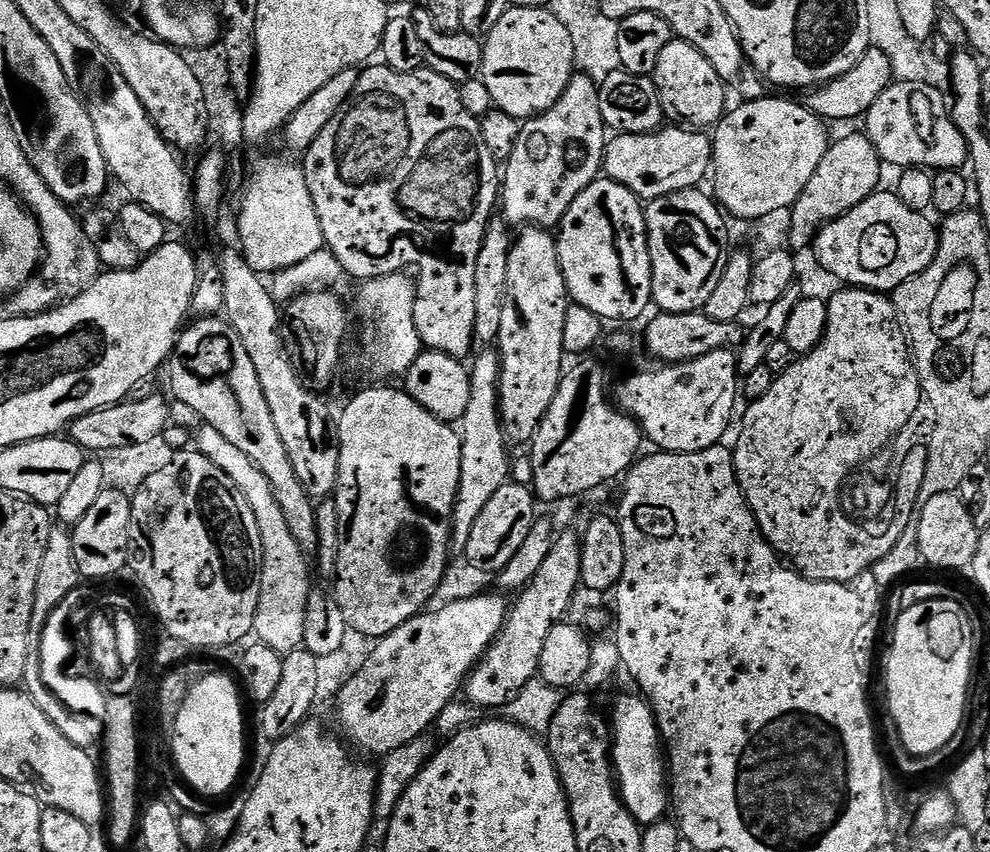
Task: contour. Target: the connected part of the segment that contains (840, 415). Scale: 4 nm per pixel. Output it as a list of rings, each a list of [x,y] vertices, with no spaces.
[[[844,286],[839,289],[832,297],[827,297],[828,317],[826,318],[826,334],[822,338],[822,342],[818,342],[818,346],[814,346],[814,350],[810,350],[806,355],[799,357],[790,366],[790,370],[783,372],[781,376],[775,377],[770,390],[762,395],[762,398],[751,401],[747,405],[749,407],[744,412],[744,421],[740,424],[740,437],[734,443],[734,466],[736,467],[736,477],[740,483],[742,494],[746,498],[746,502],[750,506],[750,510],[754,514],[754,518],[758,522],[760,532],[766,539],[768,544],[775,552],[780,553],[785,561],[790,562],[791,567],[795,568],[806,578],[811,580],[821,580],[822,582],[838,582],[839,584],[850,584],[856,580],[864,572],[876,567],[876,564],[882,558],[886,558],[886,554],[890,554],[890,550],[894,550],[894,546],[905,535],[904,527],[911,525],[914,520],[914,513],[917,511],[918,505],[921,503],[920,491],[922,490],[922,478],[926,478],[926,462],[927,455],[906,455],[903,457],[904,465],[900,468],[900,473],[896,476],[896,492],[894,491],[894,513],[896,512],[896,524],[892,524],[888,528],[888,532],[872,533],[870,529],[863,528],[859,524],[859,519],[853,518],[844,510],[841,503],[841,491],[844,488],[842,477],[844,472],[853,469],[859,464],[867,464],[879,454],[883,448],[887,449],[890,445],[890,437],[892,433],[896,433],[898,425],[908,421],[909,414],[914,414],[917,405],[916,387],[920,385],[920,379],[916,373],[914,357],[910,351],[910,345],[907,335],[904,331],[903,324],[900,323],[896,307],[892,304],[891,295],[882,292],[872,292],[868,288],[854,288]]]

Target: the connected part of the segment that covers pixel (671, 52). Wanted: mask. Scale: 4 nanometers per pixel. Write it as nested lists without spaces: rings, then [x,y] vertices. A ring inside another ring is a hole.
[[[674,38],[662,50],[658,57],[658,66],[652,72],[652,81],[656,83],[658,98],[662,102],[662,110],[669,121],[675,122],[680,126],[687,126],[693,130],[708,130],[719,124],[720,120],[726,115],[724,111],[724,93],[726,91],[722,78],[714,71],[714,66],[710,66],[706,54],[694,46],[690,46],[679,38]]]

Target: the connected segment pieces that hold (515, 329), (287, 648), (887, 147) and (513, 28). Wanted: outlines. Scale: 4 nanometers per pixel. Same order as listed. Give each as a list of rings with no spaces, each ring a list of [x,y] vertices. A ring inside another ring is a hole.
[[[528,226],[515,237],[510,250],[506,311],[498,341],[500,358],[500,422],[509,441],[531,441],[540,419],[550,410],[565,371],[562,326],[570,303],[568,287],[558,262],[556,237],[551,231]]]
[[[173,399],[170,404],[170,420],[177,428],[195,430],[195,447],[206,458],[218,466],[218,470],[226,470],[230,478],[234,478],[234,486],[242,490],[242,498],[250,502],[250,510],[254,510],[254,518],[258,518],[258,534],[262,534],[262,582],[260,597],[256,611],[254,636],[259,643],[273,648],[275,652],[287,654],[301,647],[304,643],[304,623],[306,622],[306,606],[308,595],[314,590],[312,576],[308,573],[309,557],[298,546],[294,534],[290,534],[290,526],[286,526],[286,514],[282,514],[282,506],[278,506],[278,498],[274,498],[274,490],[270,486],[270,478],[233,446],[223,434],[218,434],[214,426],[202,423],[198,413],[186,402]]]
[[[896,80],[886,90],[882,90],[874,106],[862,117],[863,131],[874,150],[878,150],[885,165],[893,164],[897,170],[919,168],[925,170],[943,170],[946,168],[963,169],[969,163],[966,138],[954,126],[952,113],[946,103],[946,96],[932,83]]]
[[[509,7],[483,45],[482,78],[493,105],[521,122],[550,110],[577,71],[570,33],[548,8]]]

